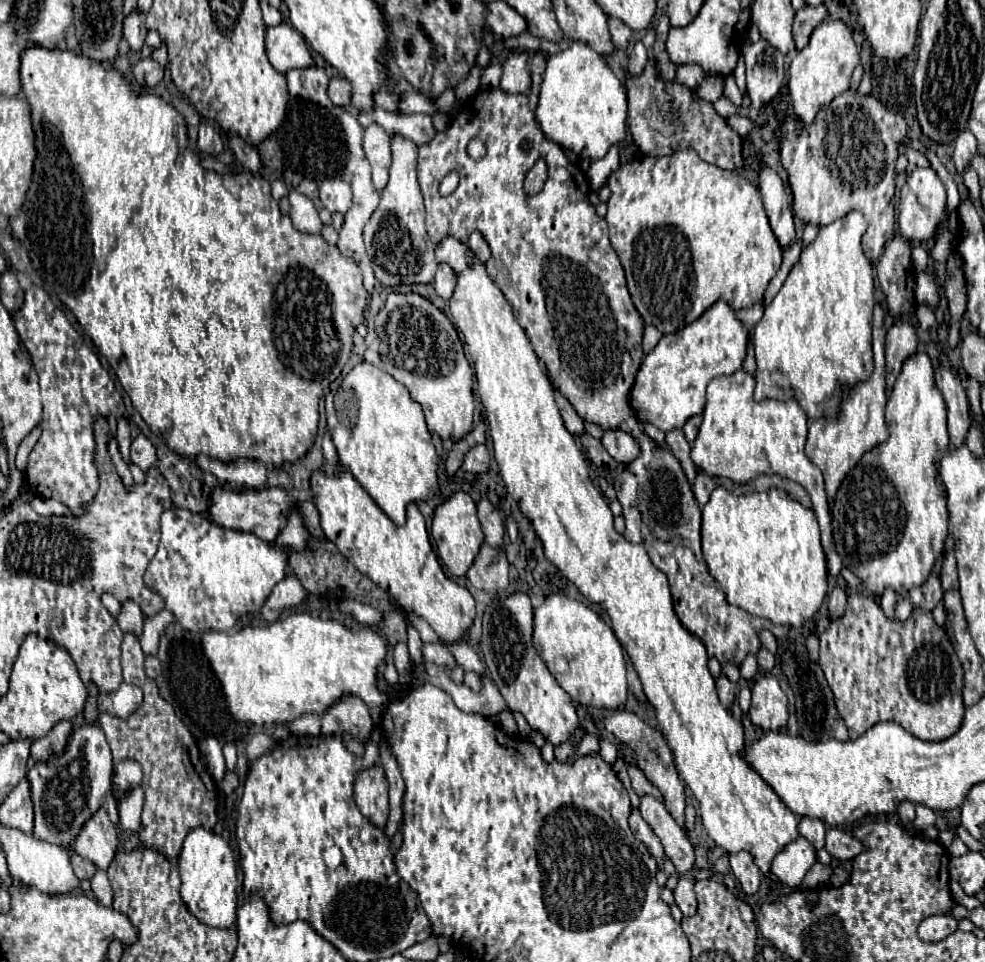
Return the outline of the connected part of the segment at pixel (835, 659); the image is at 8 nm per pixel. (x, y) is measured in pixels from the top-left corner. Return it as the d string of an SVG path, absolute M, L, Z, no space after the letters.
M850 595L846 613L820 635L820 667L830 685L838 715L856 735L862 735L880 721L894 721L922 741L942 741L956 733L962 723L962 667L948 635L934 623L928 611L914 609L906 623L890 621L872 595Z

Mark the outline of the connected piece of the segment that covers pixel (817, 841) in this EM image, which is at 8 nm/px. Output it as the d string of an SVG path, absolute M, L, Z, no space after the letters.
M804 817L804 819L800 819L800 823L798 823L798 833L800 833L802 837L806 837L806 839L816 847L816 851L824 849L826 827L824 827L824 823L822 823L822 821Z

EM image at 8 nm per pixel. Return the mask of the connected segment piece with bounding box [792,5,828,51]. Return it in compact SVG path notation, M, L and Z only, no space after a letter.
M824 5L818 7L804 7L800 11L796 11L796 19L794 19L794 41L796 41L796 49L804 49L804 45L808 45L808 37L812 33L812 29L816 25L820 25L820 21L824 21L828 17L828 11Z

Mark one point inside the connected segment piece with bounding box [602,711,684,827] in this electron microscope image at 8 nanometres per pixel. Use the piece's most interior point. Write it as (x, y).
(653, 756)

